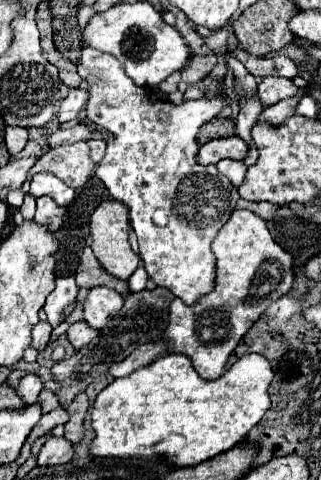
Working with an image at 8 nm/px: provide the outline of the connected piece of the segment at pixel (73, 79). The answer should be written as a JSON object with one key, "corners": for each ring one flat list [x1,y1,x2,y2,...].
{"corners":[[71,60,59,62,57,68,59,68,59,78,61,78,61,82,63,82,65,86,69,86,69,88,79,88,81,76,79,76,79,72,77,72,77,66,75,66]]}

